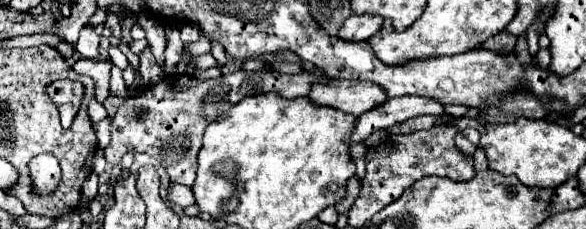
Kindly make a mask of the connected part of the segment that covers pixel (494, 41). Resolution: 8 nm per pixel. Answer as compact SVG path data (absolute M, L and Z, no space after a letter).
M503 31L503 33L491 37L489 41L485 41L479 49L491 49L491 51L499 51L499 53L509 55L515 49L515 43L517 43L517 37L513 37L511 33Z

